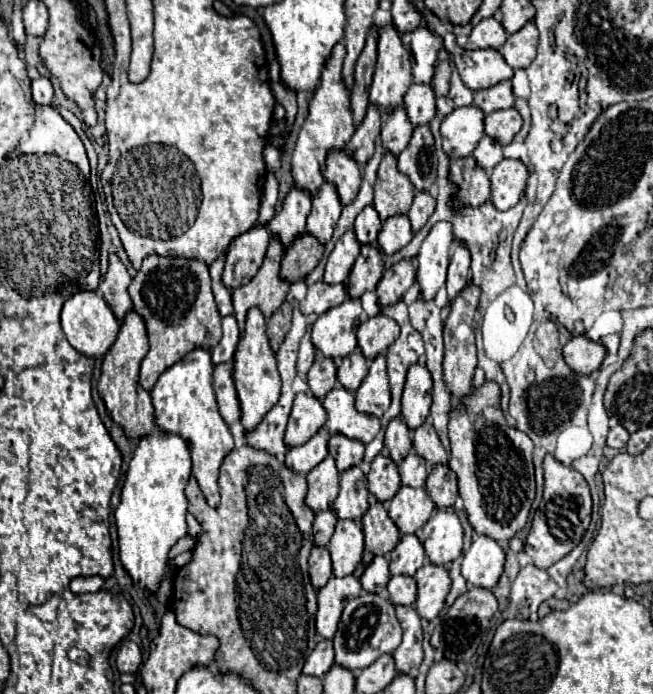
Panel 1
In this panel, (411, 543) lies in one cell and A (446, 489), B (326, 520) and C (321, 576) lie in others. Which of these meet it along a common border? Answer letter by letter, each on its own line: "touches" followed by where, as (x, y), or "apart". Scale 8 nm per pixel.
A: apart
B: apart
C: apart

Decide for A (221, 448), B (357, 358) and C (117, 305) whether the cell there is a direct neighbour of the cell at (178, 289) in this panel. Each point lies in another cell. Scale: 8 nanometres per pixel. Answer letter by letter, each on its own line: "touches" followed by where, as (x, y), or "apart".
A: touches (177, 361)
B: apart
C: touches (129, 293)

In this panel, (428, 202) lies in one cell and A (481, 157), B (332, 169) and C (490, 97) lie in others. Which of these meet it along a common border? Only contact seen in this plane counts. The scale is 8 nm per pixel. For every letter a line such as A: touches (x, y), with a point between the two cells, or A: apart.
A: apart
B: apart
C: apart

